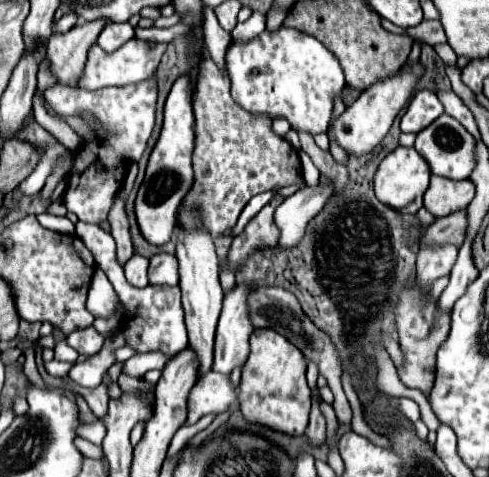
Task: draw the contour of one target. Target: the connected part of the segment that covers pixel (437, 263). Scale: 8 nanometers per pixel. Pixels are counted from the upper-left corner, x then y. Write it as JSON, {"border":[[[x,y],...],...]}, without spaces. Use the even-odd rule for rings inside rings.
{"border":[[[421,247],[417,255],[417,281],[429,287],[437,279],[451,273],[457,261],[457,247]]]}

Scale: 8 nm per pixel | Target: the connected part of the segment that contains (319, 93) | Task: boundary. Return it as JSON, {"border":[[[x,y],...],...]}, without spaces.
{"border":[[[281,27],[275,33],[263,31],[257,39],[243,43],[243,45],[231,43],[225,59],[227,59],[227,71],[231,75],[233,99],[251,113],[269,113],[273,119],[279,115],[287,117],[291,123],[291,129],[295,129],[295,131],[309,131],[311,135],[327,131],[329,121],[333,117],[335,99],[337,97],[343,99],[343,95],[347,91],[345,73],[341,69],[339,59],[335,59],[333,53],[327,51],[315,37],[301,33],[297,29]]]}

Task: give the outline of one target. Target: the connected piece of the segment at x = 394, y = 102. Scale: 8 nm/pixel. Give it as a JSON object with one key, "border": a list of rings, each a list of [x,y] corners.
{"border":[[[417,63],[411,67],[403,67],[403,71],[399,71],[397,77],[391,77],[387,81],[381,81],[381,83],[367,87],[361,93],[361,97],[353,105],[349,105],[341,117],[335,119],[335,123],[329,131],[331,141],[355,157],[371,153],[383,141],[383,137],[389,133],[393,119],[397,117],[397,113],[407,103],[417,79],[421,77],[421,73],[423,73],[423,67]]]}

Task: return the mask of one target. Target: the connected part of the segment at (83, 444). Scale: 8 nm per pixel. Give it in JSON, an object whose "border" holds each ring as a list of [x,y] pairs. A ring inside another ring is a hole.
{"border":[[[77,437],[77,439],[75,439],[75,445],[79,447],[79,451],[81,451],[85,457],[95,457],[95,459],[101,459],[101,447],[93,445],[91,441]]]}

